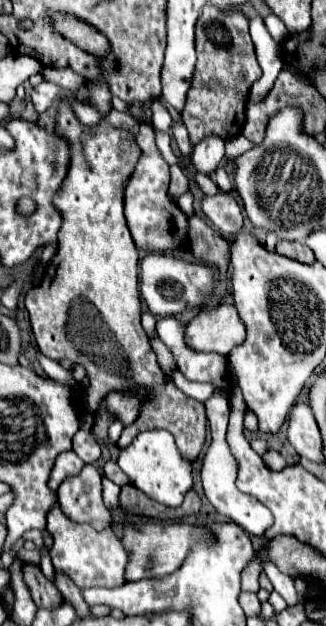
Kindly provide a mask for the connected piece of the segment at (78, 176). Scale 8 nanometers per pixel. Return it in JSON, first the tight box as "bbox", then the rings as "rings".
{"bbox":[26,79,206,461],"rings":[[[94,79],[94,81],[84,81],[84,85],[76,91],[76,101],[78,103],[88,103],[94,109],[102,113],[102,119],[94,127],[86,127],[78,121],[72,103],[70,101],[60,101],[58,103],[58,113],[56,113],[56,135],[62,137],[68,143],[70,149],[70,165],[64,183],[56,191],[52,203],[54,209],[62,217],[62,227],[58,231],[58,251],[54,259],[50,261],[42,281],[38,287],[32,287],[26,297],[26,309],[30,313],[30,325],[32,333],[36,337],[36,343],[40,351],[50,357],[50,359],[70,359],[78,365],[86,367],[90,385],[88,393],[98,393],[98,391],[116,391],[120,387],[132,387],[132,385],[142,385],[150,387],[152,395],[150,401],[142,405],[142,411],[138,419],[124,427],[118,447],[124,449],[138,433],[148,431],[148,429],[166,429],[174,435],[176,445],[180,453],[194,461],[206,441],[206,411],[204,403],[186,397],[172,381],[168,381],[162,375],[162,369],[158,367],[156,355],[150,347],[148,335],[144,333],[140,325],[140,315],[142,315],[142,303],[138,295],[138,249],[134,245],[134,239],[128,231],[126,219],[124,219],[124,183],[130,179],[142,151],[134,139],[132,133],[112,127],[106,121],[106,115],[112,109],[112,93],[110,87],[104,79]]]}

